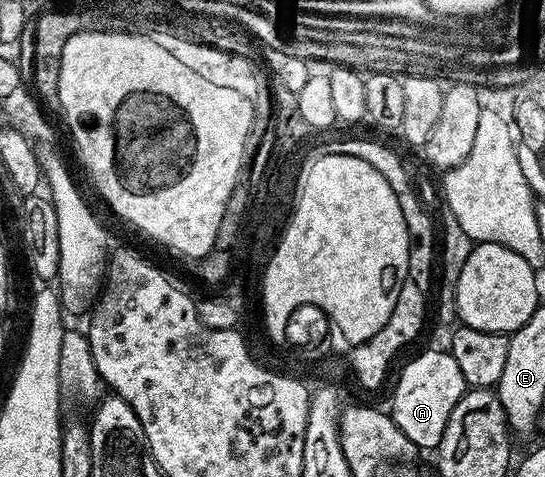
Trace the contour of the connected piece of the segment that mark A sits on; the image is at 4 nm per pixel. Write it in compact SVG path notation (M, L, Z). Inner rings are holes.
M433 349L430 353L421 353L414 361L405 365L405 370L397 377L397 386L393 389L393 409L391 416L394 423L411 439L418 450L436 450L443 439L443 431L447 427L447 419L451 419L451 411L455 411L455 403L467 391L463 371L459 371L459 363L455 363L452 353Z

